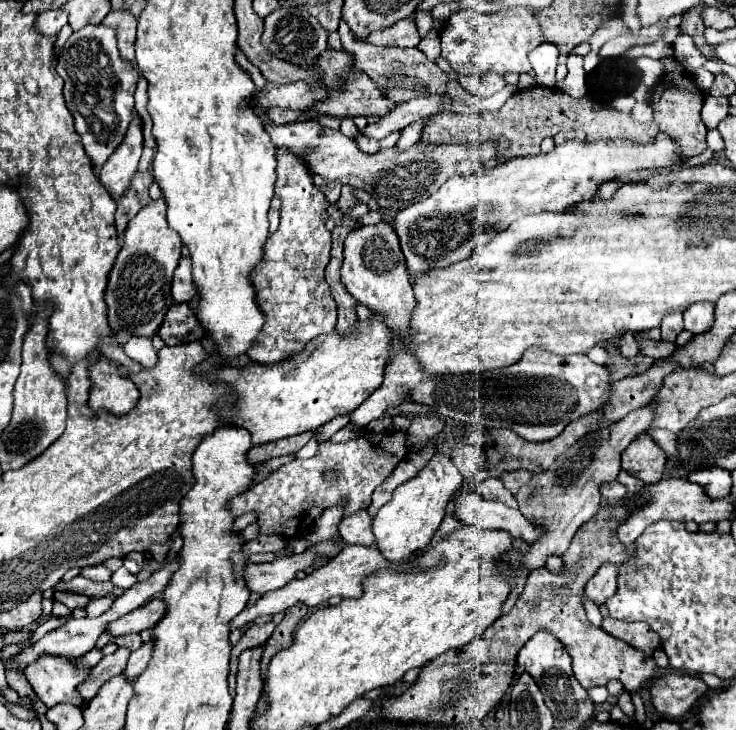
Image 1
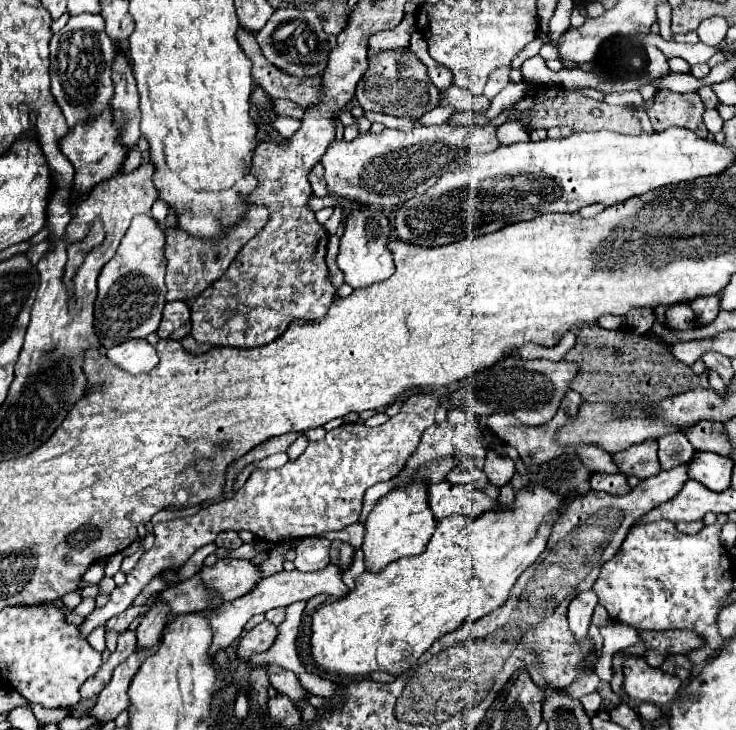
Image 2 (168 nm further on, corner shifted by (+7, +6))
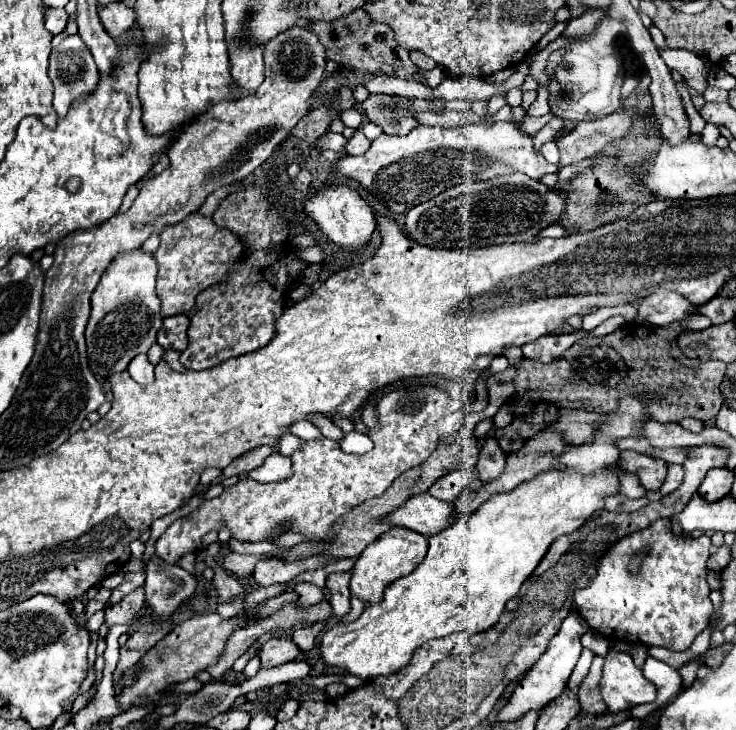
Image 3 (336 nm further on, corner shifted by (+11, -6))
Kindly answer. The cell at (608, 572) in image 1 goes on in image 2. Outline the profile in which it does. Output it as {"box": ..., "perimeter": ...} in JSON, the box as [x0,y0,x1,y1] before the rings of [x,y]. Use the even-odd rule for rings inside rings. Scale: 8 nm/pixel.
{"box":[567,590,597,642],"perimeter":[[[593,590],[579,592],[573,598],[573,602],[569,604],[569,612],[567,612],[569,630],[573,632],[577,642],[581,642],[587,636],[587,628],[591,624],[591,616],[593,616],[595,606],[597,606],[597,596]]]}

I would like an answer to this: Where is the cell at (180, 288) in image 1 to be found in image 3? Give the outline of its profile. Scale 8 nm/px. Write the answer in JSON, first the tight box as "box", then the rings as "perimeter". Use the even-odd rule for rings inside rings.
{"box":[155,214,243,318],"perimeter":[[[201,214],[187,216],[181,224],[165,226],[161,230],[161,244],[155,252],[155,260],[159,264],[157,294],[161,300],[161,316],[167,318],[189,312],[195,306],[195,296],[207,286],[221,282],[227,270],[243,254],[241,250],[241,242],[233,232],[213,224],[211,218]]]}

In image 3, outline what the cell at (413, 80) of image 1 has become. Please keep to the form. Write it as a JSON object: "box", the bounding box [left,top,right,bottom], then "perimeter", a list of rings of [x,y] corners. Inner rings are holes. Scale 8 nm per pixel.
{"box":[361,94,419,136],"perimeter":[[[371,94],[363,104],[361,112],[373,124],[377,124],[385,134],[407,136],[419,126],[415,112],[409,106],[411,98],[395,94]]]}

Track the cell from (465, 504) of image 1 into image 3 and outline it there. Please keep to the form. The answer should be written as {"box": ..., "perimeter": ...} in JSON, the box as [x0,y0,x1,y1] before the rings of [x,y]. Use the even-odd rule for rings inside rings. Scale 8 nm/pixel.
{"box":[387,492,457,536],"perimeter":[[[429,492],[409,498],[401,508],[387,516],[393,526],[405,526],[419,534],[433,536],[457,522],[453,504],[433,498]]]}

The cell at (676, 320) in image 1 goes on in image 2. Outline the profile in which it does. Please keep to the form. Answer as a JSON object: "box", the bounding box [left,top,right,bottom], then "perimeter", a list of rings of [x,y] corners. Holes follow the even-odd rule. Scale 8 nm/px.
{"box":[667,304,699,330],"perimeter":[[[677,304],[667,310],[667,326],[673,330],[689,330],[689,328],[697,328],[699,324],[689,304]]]}

